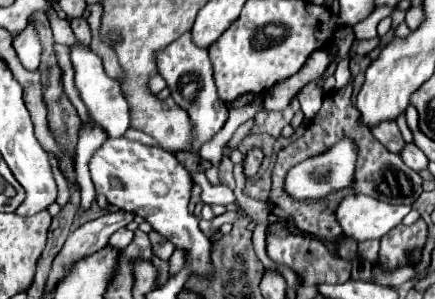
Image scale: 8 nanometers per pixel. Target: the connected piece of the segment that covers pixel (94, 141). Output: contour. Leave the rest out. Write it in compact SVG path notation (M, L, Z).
M86 126L78 134L78 150L76 150L76 180L82 188L82 208L88 208L90 202L94 200L94 184L90 180L88 172L88 160L90 156L108 140L108 132L100 126Z

